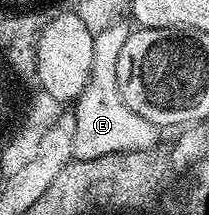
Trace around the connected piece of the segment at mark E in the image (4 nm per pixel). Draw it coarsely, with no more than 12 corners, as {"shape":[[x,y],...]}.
{"shape":[[131,29],[95,34],[93,69],[73,105],[74,160],[158,146],[117,84]]}

